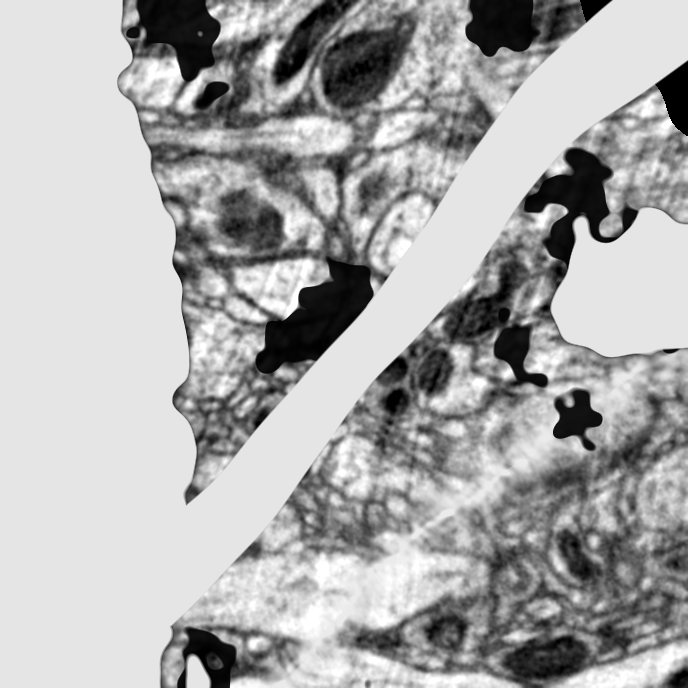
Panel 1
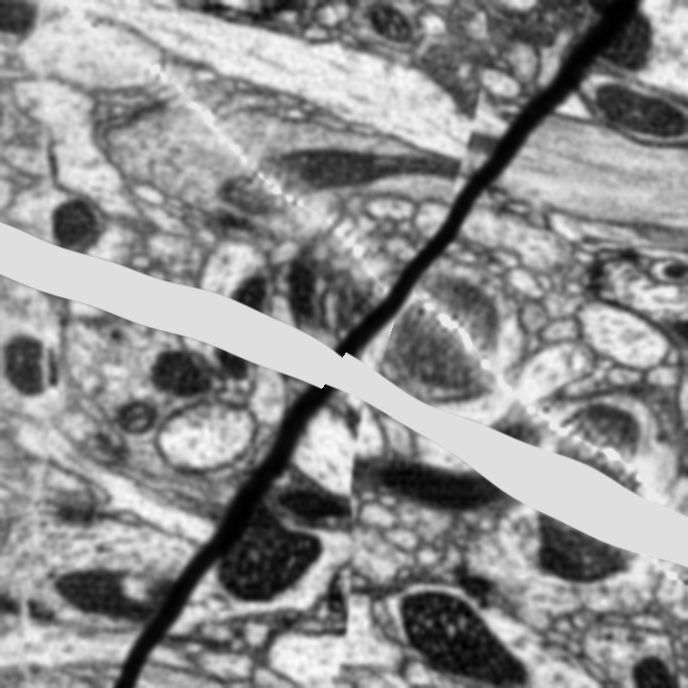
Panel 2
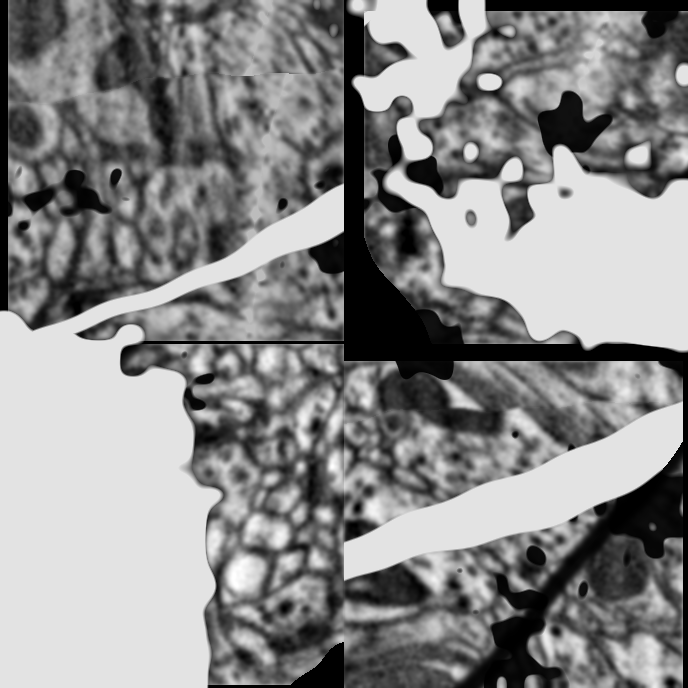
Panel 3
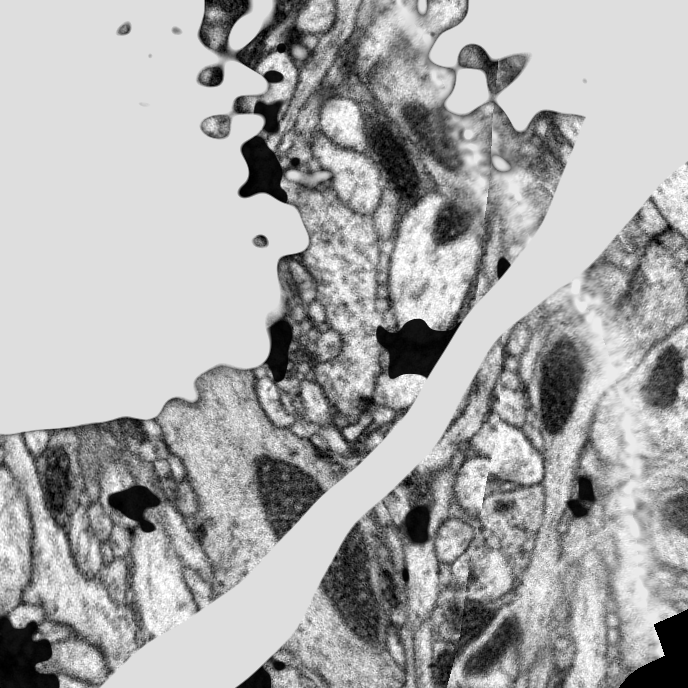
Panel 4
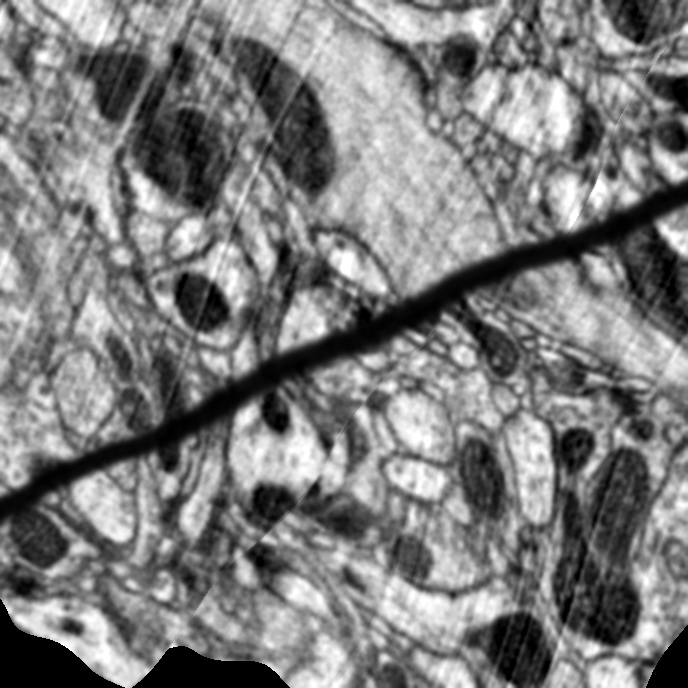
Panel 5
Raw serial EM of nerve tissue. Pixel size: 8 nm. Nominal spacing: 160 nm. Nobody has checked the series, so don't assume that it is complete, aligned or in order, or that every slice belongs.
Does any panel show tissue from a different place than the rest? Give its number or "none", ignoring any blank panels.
3

